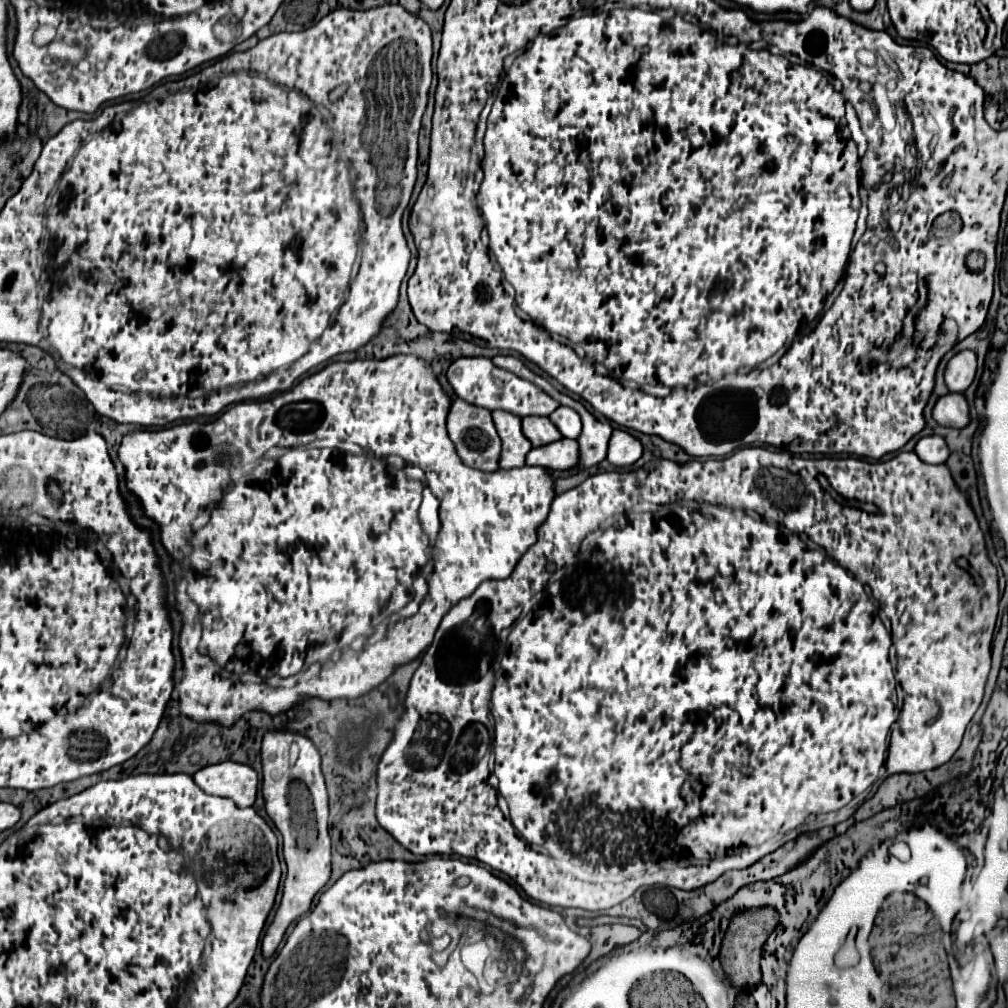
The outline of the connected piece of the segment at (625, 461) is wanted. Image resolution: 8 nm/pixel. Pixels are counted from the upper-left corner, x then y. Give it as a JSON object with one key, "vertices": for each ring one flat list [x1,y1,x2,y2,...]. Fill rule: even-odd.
{"vertices":[[616,429,612,433,606,459,616,467,630,467,640,457,642,457,642,443,634,435,630,435,622,429]]}

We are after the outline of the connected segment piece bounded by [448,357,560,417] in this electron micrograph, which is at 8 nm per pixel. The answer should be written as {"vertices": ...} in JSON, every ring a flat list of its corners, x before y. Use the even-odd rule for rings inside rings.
{"vertices":[[486,357,456,359,448,369,448,381,460,399,464,399,466,403,478,405,478,407,486,407,490,411,504,409,518,417,528,417,528,415,550,415,552,411,560,407,560,403,554,401,550,395,546,395,540,387,536,387,534,383,526,379,510,375,508,371,496,367]]}

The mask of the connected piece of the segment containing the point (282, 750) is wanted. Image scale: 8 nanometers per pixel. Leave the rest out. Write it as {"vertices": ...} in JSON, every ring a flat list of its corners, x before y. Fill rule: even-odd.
{"vertices":[[284,731,266,733,262,741,262,775,262,797,266,801,266,813,282,833,284,861,288,865,280,907,262,939,262,953,264,957,270,957,280,945,288,925,310,909,314,895,330,879,330,835,328,795,320,771,320,755,310,739]]}

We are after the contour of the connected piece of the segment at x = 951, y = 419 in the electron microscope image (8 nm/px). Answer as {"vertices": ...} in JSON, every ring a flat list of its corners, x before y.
{"vertices":[[948,393,940,397,932,415,942,427,962,429,970,423,970,407,962,393]]}

